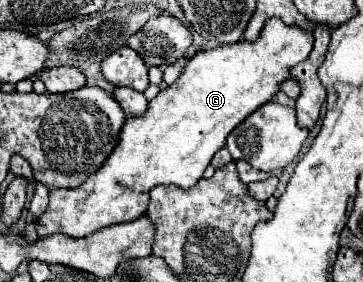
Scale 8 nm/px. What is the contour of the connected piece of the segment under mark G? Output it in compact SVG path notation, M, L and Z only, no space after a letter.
M268 19L258 41L238 41L236 45L222 45L216 49L196 53L184 67L178 83L160 91L148 105L144 117L126 119L120 131L120 145L112 151L112 157L92 175L84 185L76 189L52 189L50 205L36 221L38 237L52 233L64 233L70 237L86 237L98 229L116 223L136 221L146 213L148 191L156 185L176 185L182 189L194 187L208 167L218 149L224 147L228 133L244 121L260 105L268 103L280 89L280 81L288 79L288 69L304 61L312 51L312 35L300 27L284 25L280 19Z

